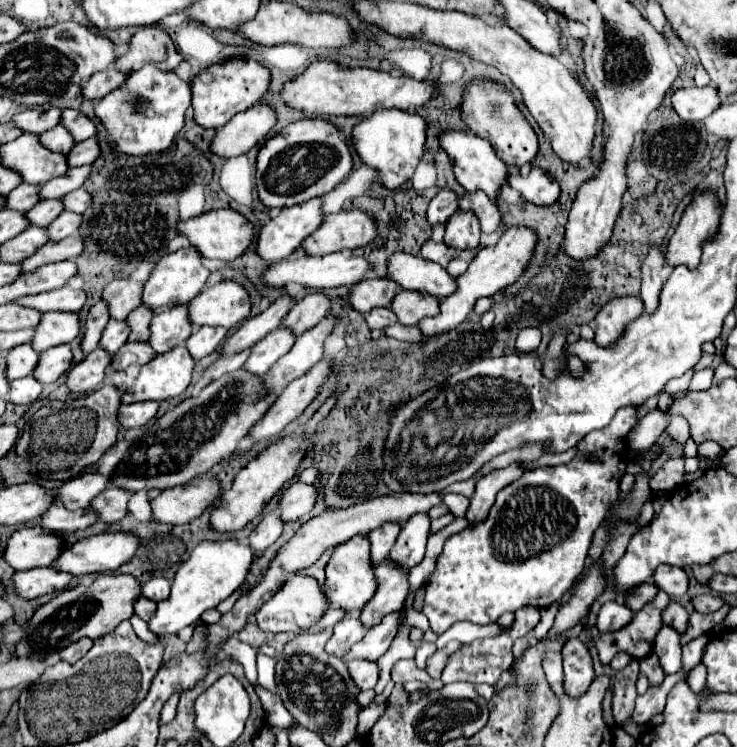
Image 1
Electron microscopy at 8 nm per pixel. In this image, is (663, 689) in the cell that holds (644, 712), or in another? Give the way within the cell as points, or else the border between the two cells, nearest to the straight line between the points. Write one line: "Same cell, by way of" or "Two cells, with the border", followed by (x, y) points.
Same cell, by way of (653, 701)

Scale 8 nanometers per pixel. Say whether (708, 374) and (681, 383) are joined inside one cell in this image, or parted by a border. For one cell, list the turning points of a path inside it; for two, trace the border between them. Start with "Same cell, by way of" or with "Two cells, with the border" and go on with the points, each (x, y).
Two cells, with the border (687, 390), (690, 386), (691, 380), (693, 379), (693, 376), (695, 375), (695, 372)

